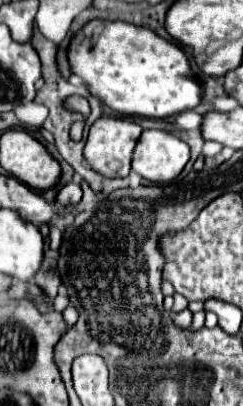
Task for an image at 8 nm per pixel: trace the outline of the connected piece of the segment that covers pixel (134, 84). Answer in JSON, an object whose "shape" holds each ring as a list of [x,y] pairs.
{"shape":[[[93,19],[71,39],[67,59],[71,73],[81,77],[89,93],[123,115],[167,119],[201,103],[201,85],[193,79],[185,53],[147,27]]]}

